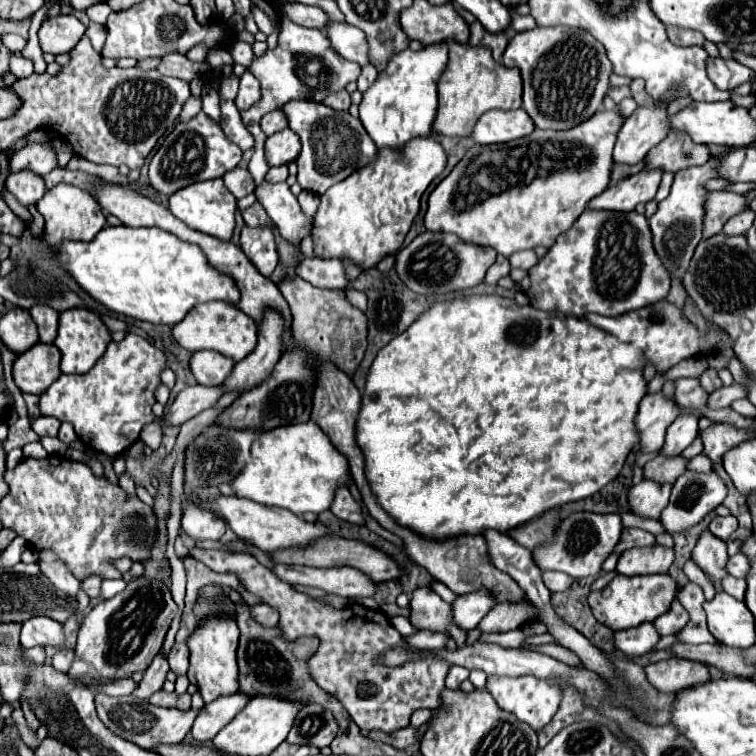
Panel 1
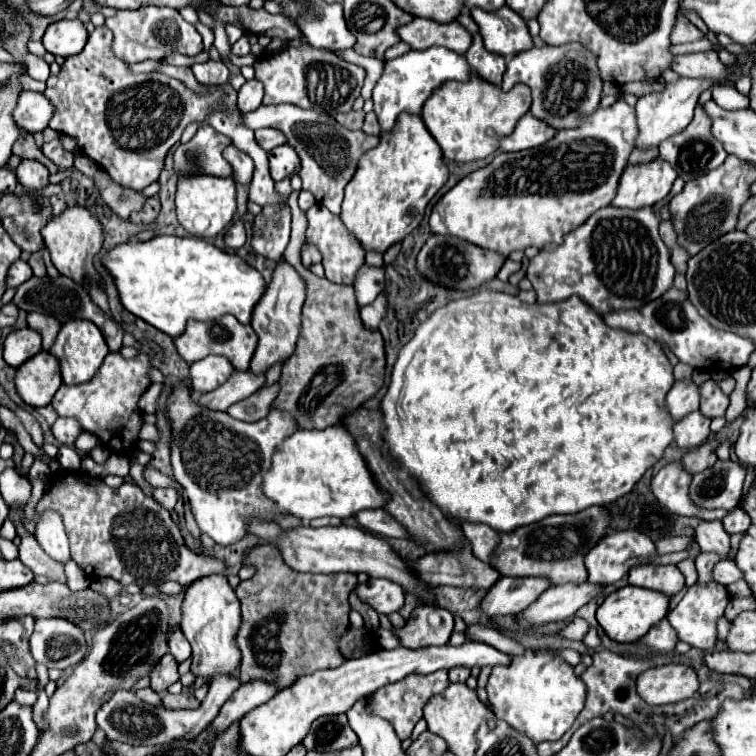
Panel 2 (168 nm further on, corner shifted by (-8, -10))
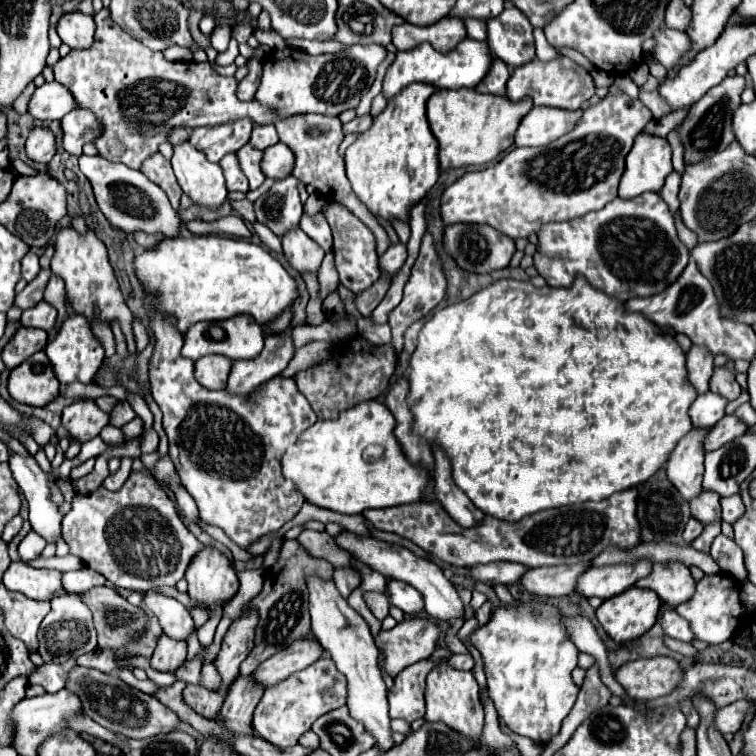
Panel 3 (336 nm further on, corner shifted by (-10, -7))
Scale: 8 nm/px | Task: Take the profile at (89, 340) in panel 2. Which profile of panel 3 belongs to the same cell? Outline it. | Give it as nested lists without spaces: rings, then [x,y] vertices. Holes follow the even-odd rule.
[[[72,314],[70,318],[66,318],[66,322],[62,324],[62,328],[58,330],[56,338],[50,340],[44,348],[44,352],[48,354],[56,378],[60,380],[60,384],[72,384],[72,382],[84,382],[90,384],[98,372],[98,368],[104,362],[104,348],[102,344],[98,344],[100,340],[94,336],[90,322],[86,316],[82,314]]]

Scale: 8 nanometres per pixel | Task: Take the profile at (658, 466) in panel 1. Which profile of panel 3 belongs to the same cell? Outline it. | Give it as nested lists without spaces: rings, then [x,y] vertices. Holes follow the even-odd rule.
[[[724,416],[716,426],[710,428],[710,432],[706,434],[706,440],[704,440],[704,452],[710,452],[710,450],[716,450],[720,448],[722,444],[734,440],[736,436],[742,436],[746,432],[746,426],[736,420],[734,416]]]

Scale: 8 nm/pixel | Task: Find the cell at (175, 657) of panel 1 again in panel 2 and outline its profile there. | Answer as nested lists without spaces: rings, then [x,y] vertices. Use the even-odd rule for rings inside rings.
[[[178,625],[172,627],[172,631],[168,635],[168,647],[170,647],[170,653],[176,657],[178,663],[182,663],[184,659],[188,659],[192,655],[192,647],[190,647],[188,639],[184,639],[184,633]]]

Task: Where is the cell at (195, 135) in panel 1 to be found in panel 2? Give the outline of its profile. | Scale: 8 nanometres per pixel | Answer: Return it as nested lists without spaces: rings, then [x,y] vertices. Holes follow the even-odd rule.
[[[202,125],[198,133],[186,143],[178,145],[174,153],[174,171],[176,175],[196,175],[196,173],[206,173],[206,175],[232,175],[232,167],[228,161],[222,157],[222,151],[230,145],[232,141],[216,133],[214,127]]]

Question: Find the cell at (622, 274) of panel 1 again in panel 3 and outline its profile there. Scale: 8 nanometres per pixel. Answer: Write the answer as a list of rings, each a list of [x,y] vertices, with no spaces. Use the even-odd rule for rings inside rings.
[[[654,192],[642,194],[634,200],[616,198],[602,210],[588,212],[574,220],[546,224],[538,234],[538,246],[534,254],[534,268],[548,282],[548,286],[568,288],[576,276],[582,276],[596,290],[602,290],[608,296],[614,296],[616,300],[622,302],[630,298],[646,298],[660,294],[680,276],[686,264],[688,264],[688,250],[676,236],[674,218],[666,202],[660,198],[660,194]]]

